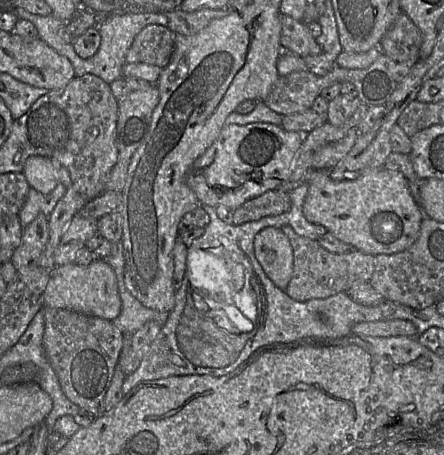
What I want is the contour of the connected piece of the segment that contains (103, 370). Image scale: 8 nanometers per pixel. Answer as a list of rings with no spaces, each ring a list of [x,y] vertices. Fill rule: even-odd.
[[[45,306],[45,329],[43,347],[47,360],[55,371],[65,396],[78,407],[90,412],[95,419],[105,414],[105,395],[117,366],[123,347],[124,334],[112,321],[88,316],[67,309]]]

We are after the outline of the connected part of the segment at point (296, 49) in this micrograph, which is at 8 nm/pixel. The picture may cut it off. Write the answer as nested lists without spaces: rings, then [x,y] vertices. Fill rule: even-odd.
[[[280,13],[282,50],[289,51],[301,57],[322,53],[320,45],[309,32],[308,26],[290,16]]]

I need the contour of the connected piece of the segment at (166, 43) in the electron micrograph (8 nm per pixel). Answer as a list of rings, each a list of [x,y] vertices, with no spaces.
[[[149,24],[136,35],[130,48],[137,52],[140,62],[163,69],[170,62],[174,47],[174,33],[167,26]]]

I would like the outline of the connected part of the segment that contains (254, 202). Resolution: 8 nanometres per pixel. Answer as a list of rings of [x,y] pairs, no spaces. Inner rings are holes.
[[[278,188],[269,190],[234,209],[233,224],[240,225],[263,217],[276,216],[288,211],[290,207],[288,192]]]

